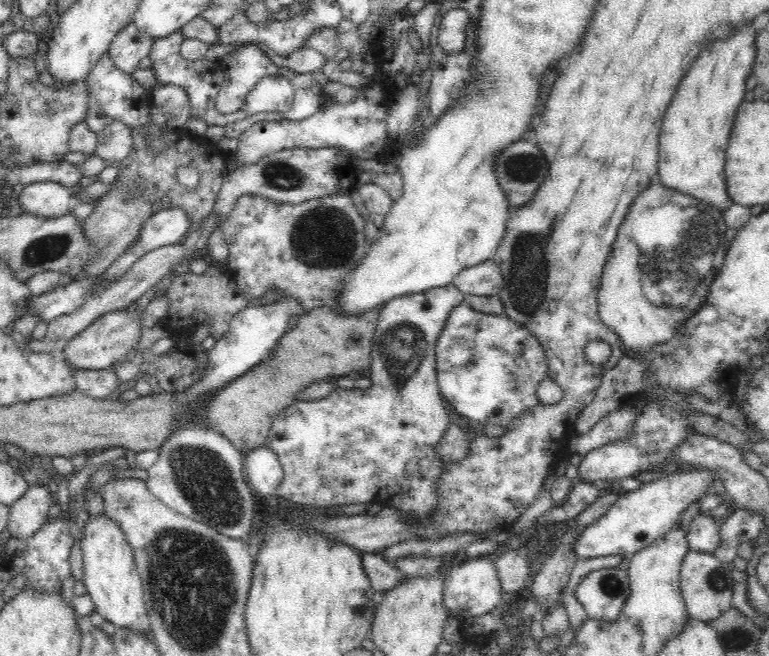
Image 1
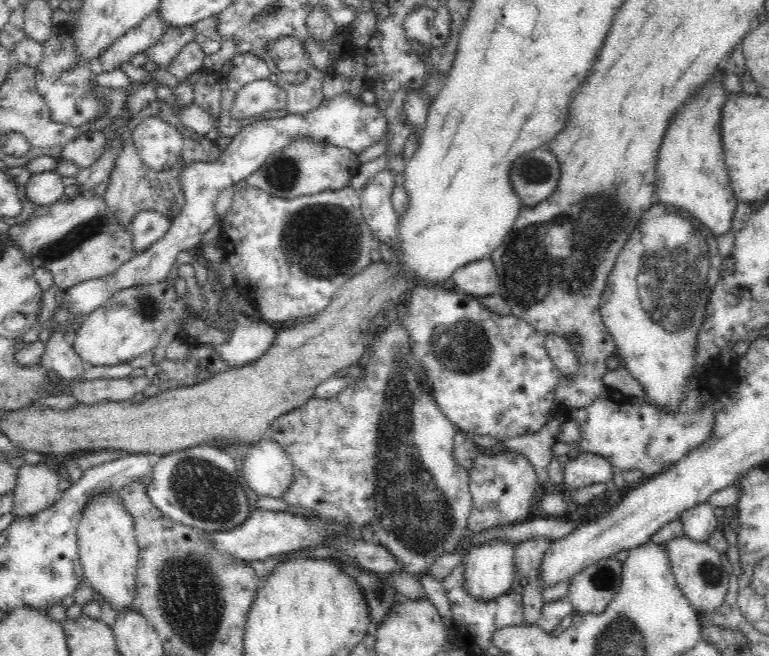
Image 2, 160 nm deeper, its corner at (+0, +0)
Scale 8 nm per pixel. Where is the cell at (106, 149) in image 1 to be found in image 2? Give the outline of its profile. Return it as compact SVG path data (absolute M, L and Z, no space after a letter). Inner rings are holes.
M109 138L107 141L105 152L100 156L100 160L90 168L79 169L74 176L76 183L73 186L76 188L76 193L68 199L68 202L60 200L58 203L37 207L28 221L16 224L9 229L12 242L25 254L30 264L34 268L44 267L52 273L55 288L65 290L85 280L111 275L136 255L129 226L124 226L118 221L116 214L109 210L103 195L95 194L95 188L101 182L109 180L114 162L122 149L122 141L111 142Z

